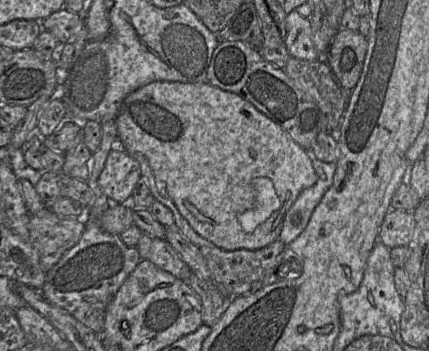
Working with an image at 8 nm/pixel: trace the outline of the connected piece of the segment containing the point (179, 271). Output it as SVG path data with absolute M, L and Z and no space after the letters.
M143 233L137 248L141 259L151 261L179 279L187 280L192 275L189 266L180 258L165 238L156 238Z

